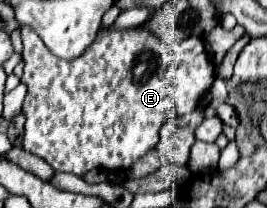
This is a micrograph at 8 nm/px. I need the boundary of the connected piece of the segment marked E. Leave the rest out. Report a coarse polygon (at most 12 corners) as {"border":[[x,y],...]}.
{"border":[[22,27],[22,147],[130,169],[216,79],[200,37]]}

